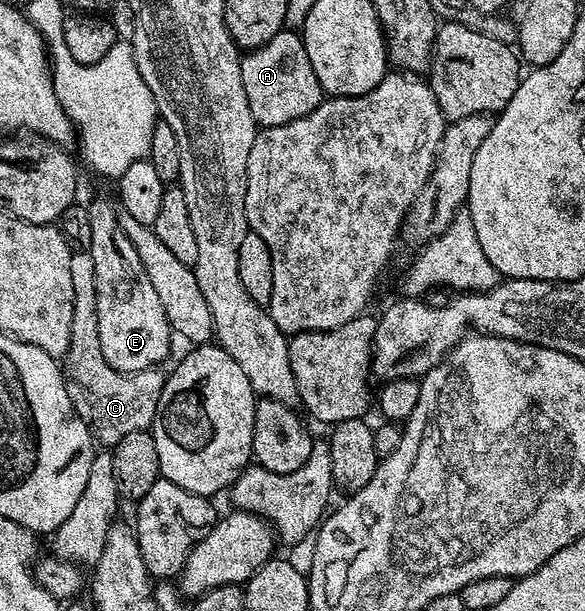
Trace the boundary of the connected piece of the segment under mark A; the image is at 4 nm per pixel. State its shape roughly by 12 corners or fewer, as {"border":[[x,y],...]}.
{"border":[[283,29],[241,56],[259,128],[324,101],[301,34]]}

